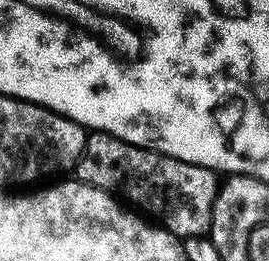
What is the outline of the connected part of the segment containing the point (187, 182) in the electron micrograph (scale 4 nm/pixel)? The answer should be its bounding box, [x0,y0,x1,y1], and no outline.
[72,132,220,240]

